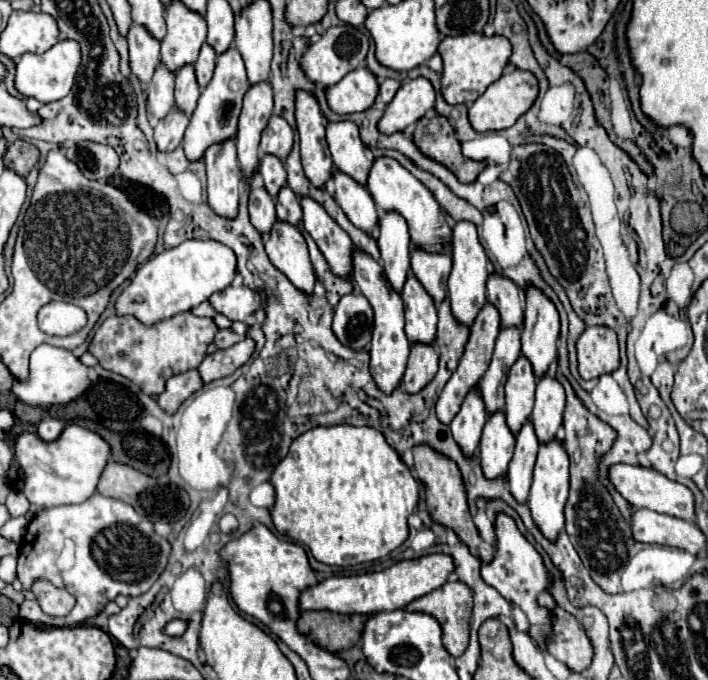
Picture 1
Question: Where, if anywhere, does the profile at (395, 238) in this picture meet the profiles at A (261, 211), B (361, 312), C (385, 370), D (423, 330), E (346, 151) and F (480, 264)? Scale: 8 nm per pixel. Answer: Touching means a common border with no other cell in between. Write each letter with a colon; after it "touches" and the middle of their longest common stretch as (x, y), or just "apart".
A: apart
B: apart
C: touches (387, 279)
D: touches (404, 283)
E: apart
F: apart

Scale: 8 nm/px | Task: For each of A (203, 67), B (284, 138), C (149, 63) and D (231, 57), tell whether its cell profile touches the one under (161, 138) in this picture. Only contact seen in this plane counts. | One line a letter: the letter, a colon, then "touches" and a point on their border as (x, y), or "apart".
A: apart
B: apart
C: apart
D: touches (184, 131)

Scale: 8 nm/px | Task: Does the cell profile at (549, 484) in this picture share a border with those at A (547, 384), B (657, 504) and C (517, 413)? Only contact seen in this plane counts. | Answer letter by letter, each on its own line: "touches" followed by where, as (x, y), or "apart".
A: touches (548, 442)
B: apart
C: apart

